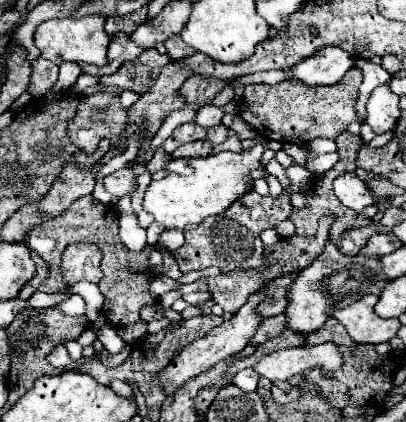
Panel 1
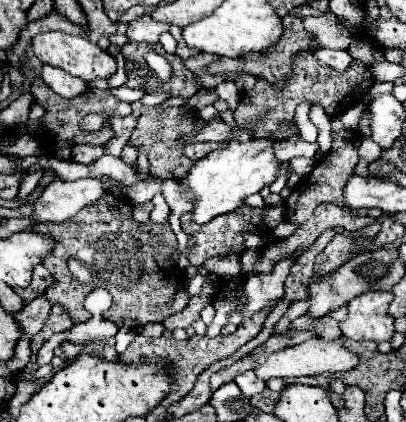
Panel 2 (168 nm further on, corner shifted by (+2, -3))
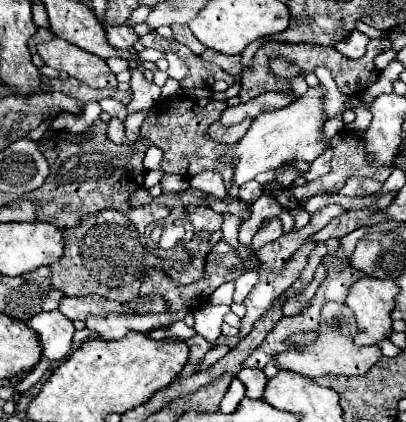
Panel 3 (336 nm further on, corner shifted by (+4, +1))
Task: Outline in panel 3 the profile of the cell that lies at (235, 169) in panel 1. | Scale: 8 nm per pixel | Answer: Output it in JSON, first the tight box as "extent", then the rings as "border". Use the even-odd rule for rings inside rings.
{"extent":[218,88,328,186],"border":[[[308,88],[306,96],[300,100],[294,100],[286,108],[280,110],[270,110],[260,114],[248,132],[236,142],[236,148],[232,148],[228,154],[220,156],[218,164],[230,166],[232,168],[232,180],[236,186],[242,186],[260,172],[276,170],[286,166],[292,160],[304,160],[312,162],[320,152],[328,146],[328,140],[322,134],[322,124],[324,124],[324,112],[322,112],[322,94],[324,88]]]}

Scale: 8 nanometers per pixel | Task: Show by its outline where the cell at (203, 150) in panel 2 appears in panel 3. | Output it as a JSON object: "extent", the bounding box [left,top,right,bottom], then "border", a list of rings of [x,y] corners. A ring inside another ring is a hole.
{"extent":[206,120,252,144],"border":[[[244,120],[244,124],[226,128],[226,126],[222,126],[220,122],[214,122],[214,124],[208,128],[206,136],[212,138],[214,142],[220,142],[220,144],[234,144],[236,140],[240,140],[240,136],[244,136],[244,132],[248,130],[248,124],[252,124],[252,122],[250,122],[250,120]]]}

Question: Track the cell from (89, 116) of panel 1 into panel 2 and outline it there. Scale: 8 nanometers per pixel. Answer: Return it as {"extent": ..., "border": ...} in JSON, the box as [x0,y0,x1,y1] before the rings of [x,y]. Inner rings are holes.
{"extent":[130,102,206,180],"border":[[[134,102],[134,116],[138,118],[138,126],[132,132],[130,142],[134,146],[144,146],[148,150],[150,173],[158,178],[174,178],[182,180],[186,172],[190,172],[190,164],[194,164],[184,154],[184,146],[178,144],[178,136],[194,134],[198,128],[204,128],[206,122],[200,118],[198,112],[190,108],[160,108],[160,106],[144,106],[142,102]]]}

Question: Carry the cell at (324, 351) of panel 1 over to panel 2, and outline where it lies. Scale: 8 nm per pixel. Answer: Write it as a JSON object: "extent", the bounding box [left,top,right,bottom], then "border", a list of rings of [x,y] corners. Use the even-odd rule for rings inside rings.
{"extent":[256,336,360,380],"border":[[[344,336],[336,338],[336,340],[322,340],[322,338],[314,338],[308,342],[302,342],[298,346],[290,346],[284,350],[278,350],[274,354],[270,354],[266,358],[266,362],[256,368],[256,374],[262,380],[270,380],[270,378],[300,378],[300,376],[316,376],[316,374],[336,374],[336,372],[348,372],[352,368],[356,368],[360,362],[358,354],[350,352],[344,346]]]}

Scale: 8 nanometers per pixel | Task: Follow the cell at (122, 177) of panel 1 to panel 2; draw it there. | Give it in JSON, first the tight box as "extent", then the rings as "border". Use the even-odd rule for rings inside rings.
{"extent":[28,178,104,224],"border":[[[84,178],[74,182],[56,180],[50,188],[44,188],[42,196],[34,202],[34,210],[28,214],[32,224],[62,222],[74,216],[88,204],[98,202],[104,196],[102,184],[96,178]]]}

